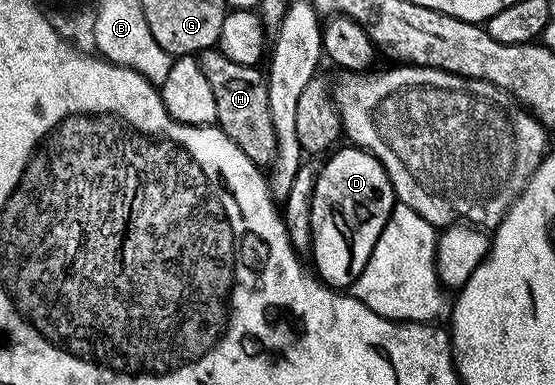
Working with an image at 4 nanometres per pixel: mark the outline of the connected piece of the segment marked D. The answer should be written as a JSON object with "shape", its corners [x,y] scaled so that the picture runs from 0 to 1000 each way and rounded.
{"shape":[[[623,382],[598,392],[587,408],[589,421],[575,436],[560,527],[559,662],[568,665],[566,704],[584,738],[605,753],[631,751],[650,701],[658,701],[658,681],[665,681],[665,660],[672,660],[672,639],[679,639],[679,618],[715,527],[697,444],[686,431],[683,413],[656,384]]]}

